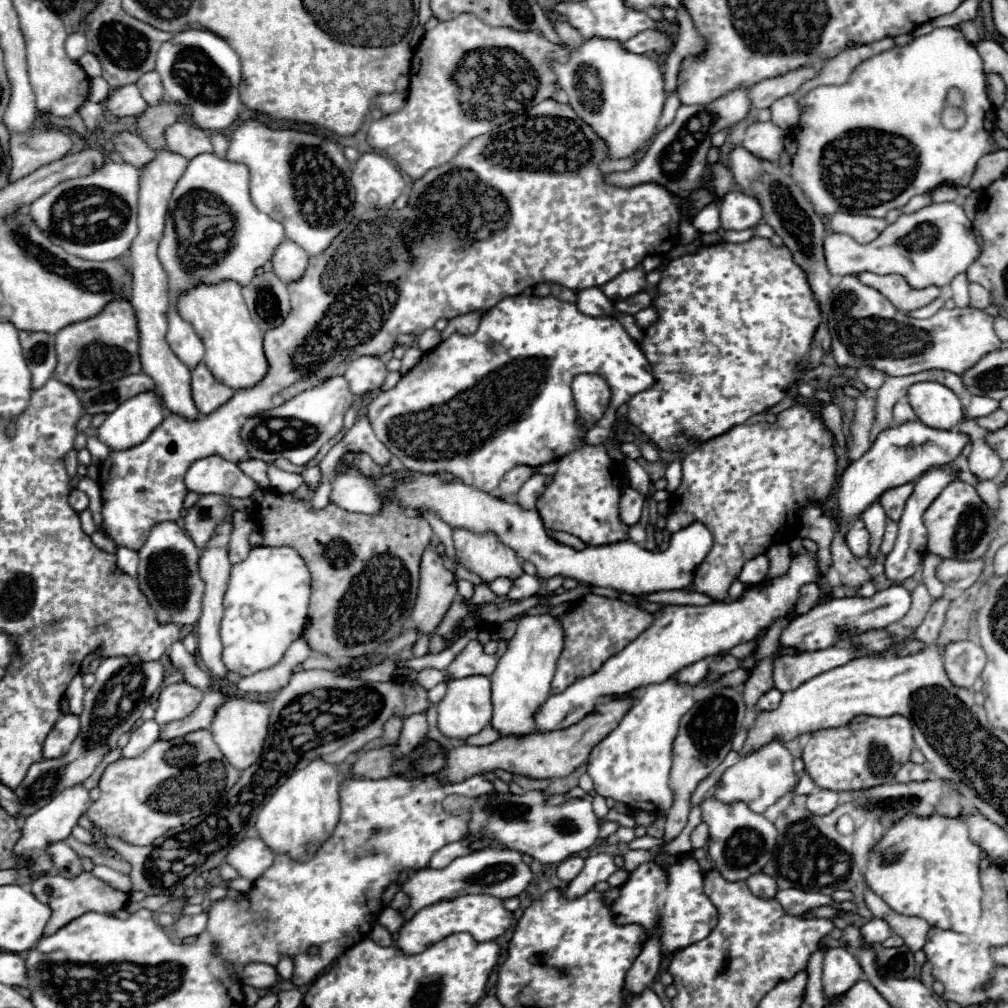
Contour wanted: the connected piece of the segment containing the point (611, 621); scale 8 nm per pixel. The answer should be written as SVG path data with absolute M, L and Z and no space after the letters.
M587 594L577 606L565 612L559 620L565 630L565 648L557 660L557 672L551 682L551 690L555 694L563 692L579 676L597 672L607 658L619 654L629 642L633 642L643 630L649 628L653 614L641 610L635 604L627 604L597 594Z

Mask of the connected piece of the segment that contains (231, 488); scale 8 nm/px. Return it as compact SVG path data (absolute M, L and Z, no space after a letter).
M207 456L193 462L185 474L185 486L197 494L225 494L231 498L251 496L255 490L255 482L237 464L221 456Z

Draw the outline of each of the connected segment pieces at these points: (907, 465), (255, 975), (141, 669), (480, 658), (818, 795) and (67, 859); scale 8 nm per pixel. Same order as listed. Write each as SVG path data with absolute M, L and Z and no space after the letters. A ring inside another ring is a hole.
M907 422L899 428L885 430L873 442L871 450L863 454L859 460L851 462L847 470L837 480L837 524L845 526L849 518L861 516L871 504L875 504L883 492L909 484L919 476L927 474L933 468L943 468L955 462L961 456L963 448L971 442L971 438L957 430L937 430L929 428L923 422Z
M259 962L247 964L241 972L241 982L253 988L269 990L277 982L277 970L275 966L269 966L269 964L259 964Z
M137 656L121 658L103 658L101 666L95 672L95 684L85 692L85 704L81 712L81 732L75 738L71 750L65 756L35 762L23 782L17 786L17 798L21 804L19 814L27 816L27 804L45 804L51 796L63 792L63 788L77 786L85 782L97 768L97 764L105 758L109 750L119 744L119 738L135 726L141 718L143 708L147 706L149 696L155 694L157 686L163 680L163 666L159 662L143 662Z
M471 640L461 650L461 654L451 662L447 672L451 678L467 678L467 676L475 676L475 674L491 676L495 666L497 666L497 658L485 654L479 640Z
M815 790L807 796L807 810L811 814L829 814L839 804L839 794L833 790Z
M63 842L63 844L51 844L51 848L47 848L47 852L53 856L55 870L63 872L63 876L77 876L83 870L77 852L71 850L67 846L67 842Z

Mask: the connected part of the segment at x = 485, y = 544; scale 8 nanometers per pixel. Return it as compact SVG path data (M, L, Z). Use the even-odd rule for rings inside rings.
M457 528L453 530L453 542L461 564L469 572L481 576L487 584L499 576L515 580L523 572L515 552L501 544L497 536L475 534Z

